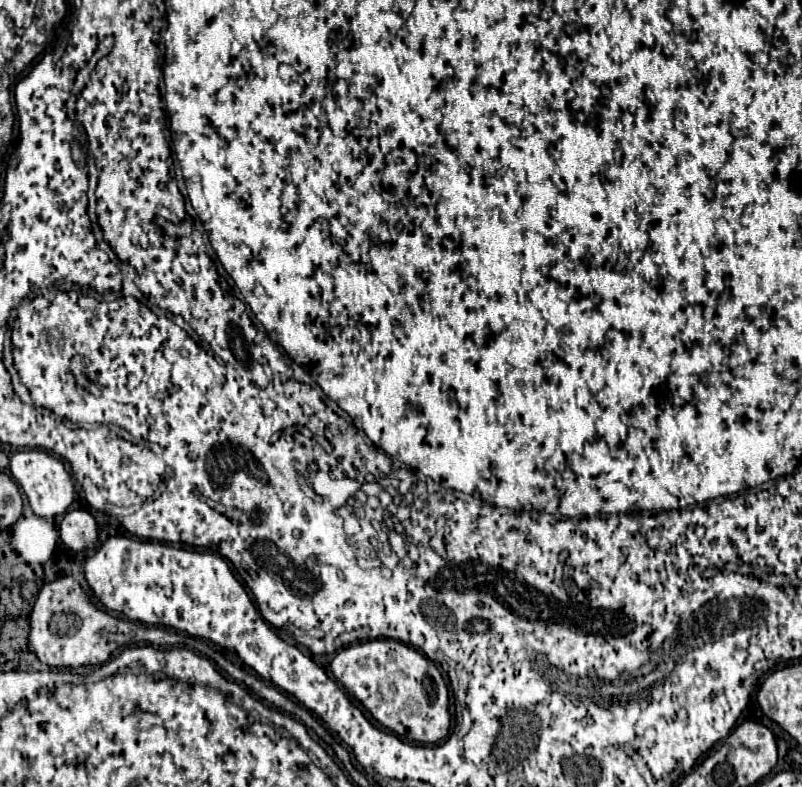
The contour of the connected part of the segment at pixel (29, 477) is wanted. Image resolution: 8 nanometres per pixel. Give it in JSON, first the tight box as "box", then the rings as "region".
{"box":[10,449,74,517],"region":[[[24,449],[24,451],[16,451],[10,457],[10,473],[16,479],[16,483],[20,483],[22,491],[28,497],[28,503],[32,507],[32,511],[40,517],[56,517],[68,511],[68,507],[74,501],[74,481],[70,477],[70,473],[66,471],[64,463],[40,449]]]}

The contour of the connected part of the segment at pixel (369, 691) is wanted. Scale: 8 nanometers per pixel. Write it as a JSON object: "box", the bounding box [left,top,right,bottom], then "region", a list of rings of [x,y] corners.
{"box":[330,639,448,745],"region":[[[392,639],[356,643],[342,649],[332,659],[330,669],[334,677],[372,713],[372,717],[396,735],[422,745],[436,745],[448,737],[448,687],[436,665],[414,647]]]}

